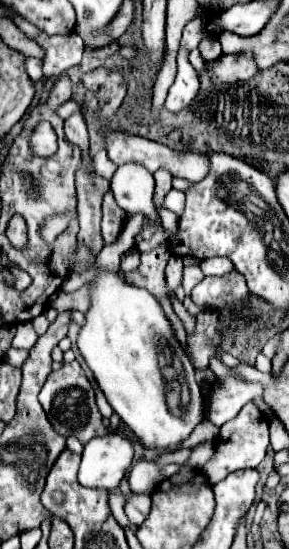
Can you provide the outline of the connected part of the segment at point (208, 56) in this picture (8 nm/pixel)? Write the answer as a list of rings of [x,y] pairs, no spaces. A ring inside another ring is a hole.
[[[203,39],[201,43],[199,43],[199,51],[201,51],[201,55],[203,55],[203,59],[207,61],[207,63],[211,63],[211,61],[215,61],[217,57],[221,57],[221,43],[217,41],[217,39]]]

